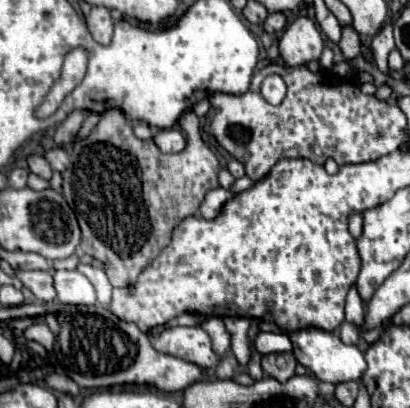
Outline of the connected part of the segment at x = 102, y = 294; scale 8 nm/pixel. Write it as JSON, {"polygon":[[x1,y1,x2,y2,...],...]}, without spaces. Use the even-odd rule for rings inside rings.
{"polygon":[[78,264,78,272,82,272,82,274,92,282,92,286,96,288,98,304,108,306,110,296,112,296,112,284,110,284,106,272,100,270,100,268,92,268,90,264]]}

